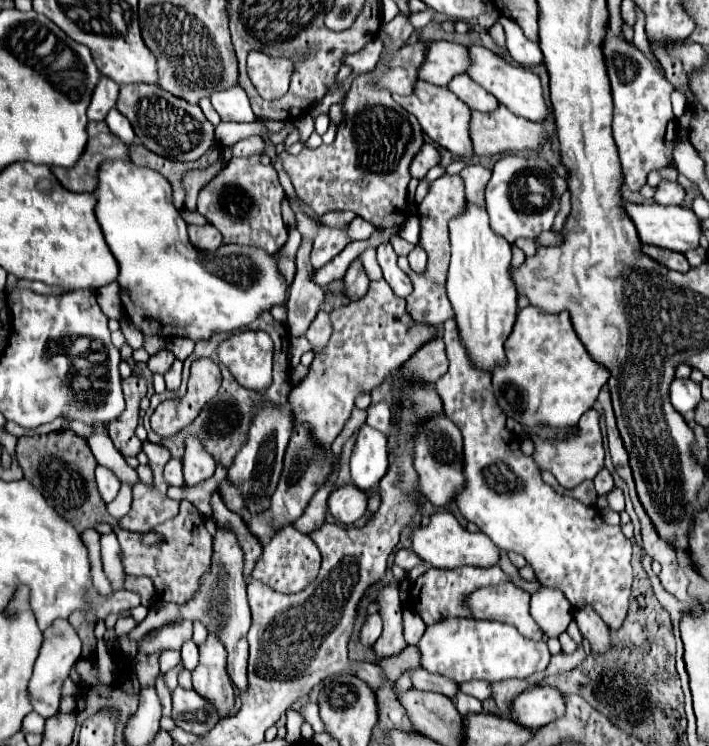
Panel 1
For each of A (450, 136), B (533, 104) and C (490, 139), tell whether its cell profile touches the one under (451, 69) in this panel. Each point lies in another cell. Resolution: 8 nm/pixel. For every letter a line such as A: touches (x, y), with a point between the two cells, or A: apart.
A: touches (431, 83)
B: touches (469, 58)
C: apart

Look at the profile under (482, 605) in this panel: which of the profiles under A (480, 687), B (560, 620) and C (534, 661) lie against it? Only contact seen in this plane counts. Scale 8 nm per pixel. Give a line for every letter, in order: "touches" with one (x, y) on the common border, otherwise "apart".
A: apart
B: touches (533, 617)
C: touches (509, 624)

